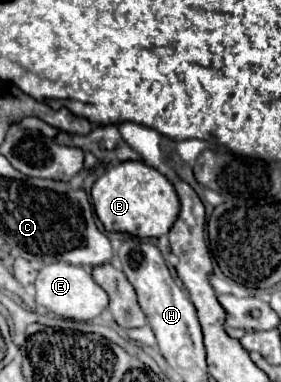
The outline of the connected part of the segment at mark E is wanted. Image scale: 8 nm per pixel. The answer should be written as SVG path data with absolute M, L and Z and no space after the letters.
M50 263L42 267L36 277L36 303L64 319L92 321L108 307L108 295L100 285L94 283L92 275L84 267L66 265L66 263Z

